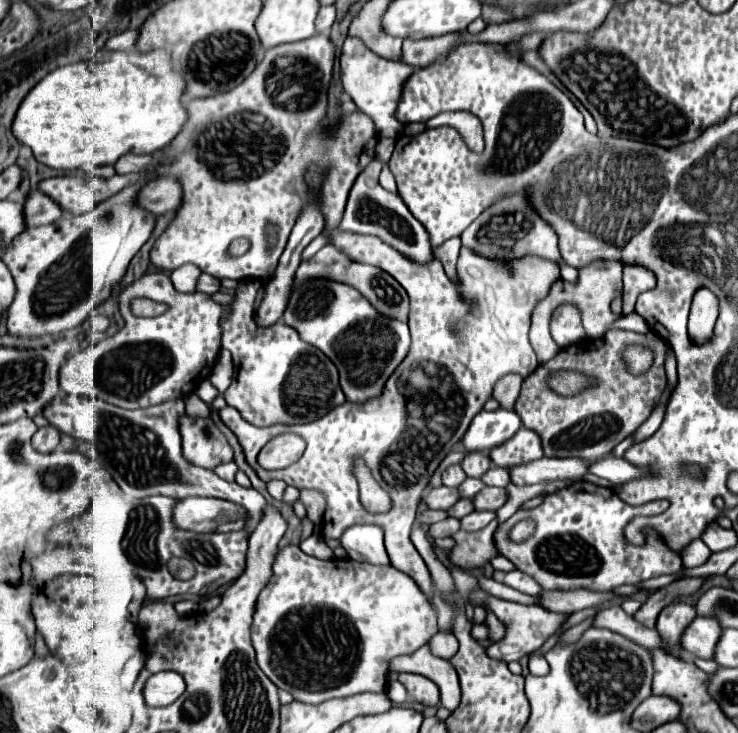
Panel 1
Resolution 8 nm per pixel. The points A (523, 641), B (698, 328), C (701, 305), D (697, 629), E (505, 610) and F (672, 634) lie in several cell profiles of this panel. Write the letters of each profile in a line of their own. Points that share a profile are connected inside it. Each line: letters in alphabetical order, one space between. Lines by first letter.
A E
B C
D
F

